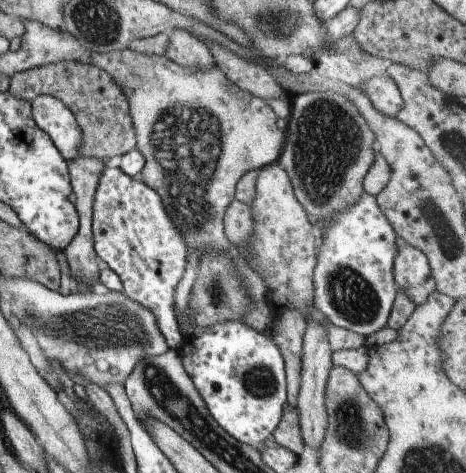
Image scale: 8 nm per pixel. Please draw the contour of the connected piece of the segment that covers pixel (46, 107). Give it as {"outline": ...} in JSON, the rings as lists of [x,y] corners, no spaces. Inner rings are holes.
{"outline":[[[40,95],[30,103],[32,122],[57,148],[67,162],[79,157],[80,131],[71,112],[54,97]]]}

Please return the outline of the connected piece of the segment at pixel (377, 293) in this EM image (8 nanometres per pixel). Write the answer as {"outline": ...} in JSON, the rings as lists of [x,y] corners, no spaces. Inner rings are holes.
{"outline":[[[364,191],[351,205],[343,207],[338,211],[333,211],[332,215],[328,219],[325,219],[322,224],[322,231],[320,234],[317,232],[317,246],[315,254],[316,264],[311,274],[313,286],[312,306],[319,313],[322,313],[322,316],[329,322],[329,324],[350,331],[351,333],[367,337],[369,334],[372,334],[380,328],[386,326],[386,321],[388,320],[388,315],[392,308],[392,303],[397,290],[393,279],[392,267],[396,256],[398,241],[394,236],[394,231],[391,229],[391,226],[387,223],[387,220],[383,217],[383,214],[379,211],[376,204],[376,199],[369,194],[366,194]]]}

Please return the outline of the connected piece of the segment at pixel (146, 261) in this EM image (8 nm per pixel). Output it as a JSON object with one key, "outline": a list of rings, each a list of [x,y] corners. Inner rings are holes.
{"outline":[[[112,163],[103,167],[100,172],[92,195],[91,211],[90,228],[94,254],[119,278],[121,292],[140,306],[146,307],[155,316],[167,348],[175,350],[183,336],[178,332],[174,318],[174,289],[182,278],[187,250],[178,231],[174,230],[171,220],[166,216],[159,196],[144,186],[139,178],[131,179],[122,174]]]}

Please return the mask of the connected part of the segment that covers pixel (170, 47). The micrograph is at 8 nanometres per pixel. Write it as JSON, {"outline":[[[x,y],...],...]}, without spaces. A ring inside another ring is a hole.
{"outline":[[[183,29],[169,32],[164,56],[174,64],[187,69],[207,71],[214,66],[208,49],[193,34]]]}

